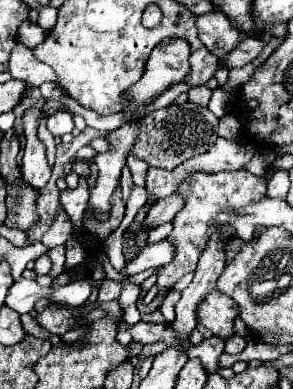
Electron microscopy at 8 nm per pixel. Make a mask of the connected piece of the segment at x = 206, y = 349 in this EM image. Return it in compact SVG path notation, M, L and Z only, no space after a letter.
M210 337L210 339L204 339L200 345L188 343L186 349L182 351L186 351L190 359L194 357L200 359L200 363L208 373L216 373L220 369L220 355L224 353L224 341L220 337Z

